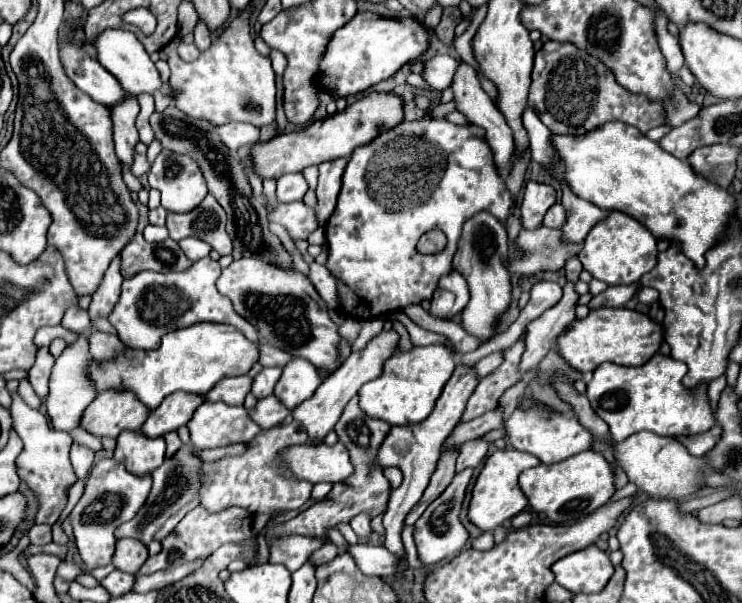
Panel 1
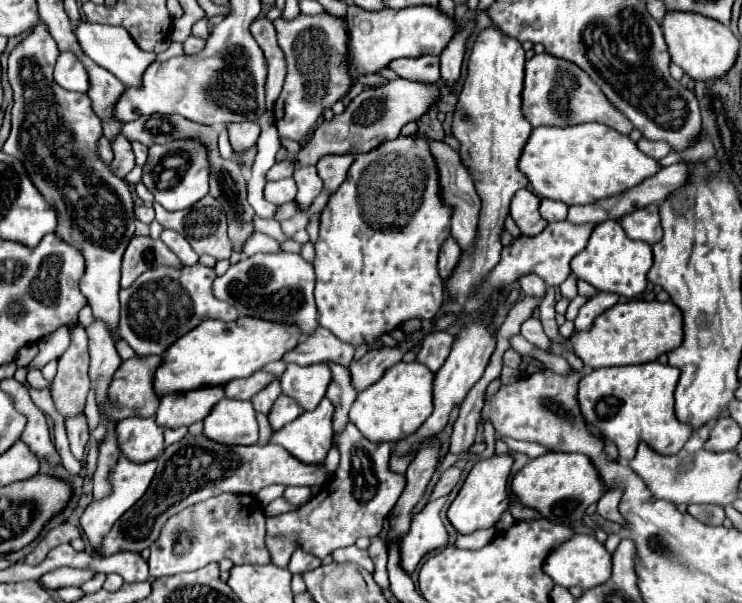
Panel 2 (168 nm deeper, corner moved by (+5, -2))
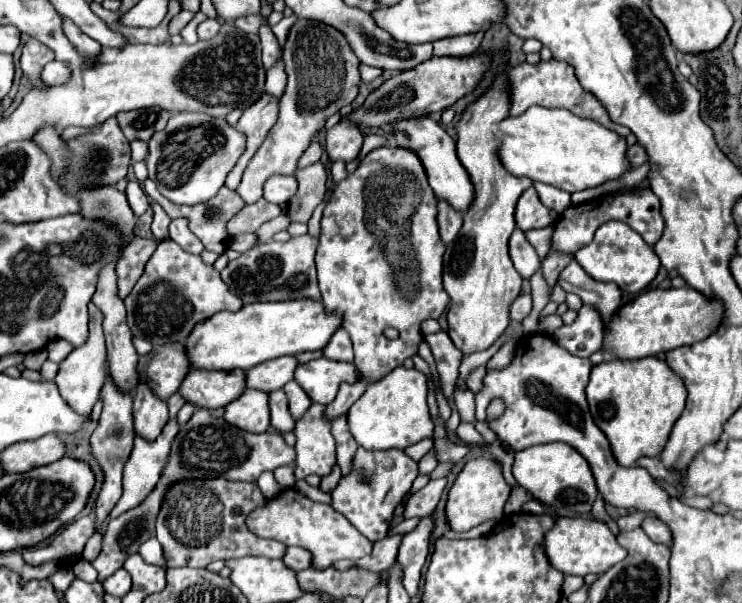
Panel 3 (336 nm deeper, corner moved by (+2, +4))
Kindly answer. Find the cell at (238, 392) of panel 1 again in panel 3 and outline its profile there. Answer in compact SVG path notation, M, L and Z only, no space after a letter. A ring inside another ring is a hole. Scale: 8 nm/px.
M280 357L268 363L260 363L260 367L252 367L246 371L246 387L260 391L282 389L294 377L298 361L294 357Z

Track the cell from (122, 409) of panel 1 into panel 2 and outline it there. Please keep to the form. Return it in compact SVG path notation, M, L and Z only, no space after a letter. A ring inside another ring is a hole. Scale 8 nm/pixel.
M133 357L121 363L109 385L109 399L113 405L107 409L113 421L125 417L153 417L157 411L157 393L153 393L153 369L161 365L161 357Z

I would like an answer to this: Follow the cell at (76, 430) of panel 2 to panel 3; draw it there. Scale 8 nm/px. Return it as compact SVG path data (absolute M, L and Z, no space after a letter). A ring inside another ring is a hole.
M92 303L88 305L88 313L90 313L90 323L88 323L90 337L88 337L88 341L82 347L74 349L60 363L58 377L54 379L62 399L82 417L88 417L92 407L98 401L98 393L100 393L100 387L104 383L104 363L106 363L106 345L104 345L104 335L102 335L102 315L100 315L100 311Z

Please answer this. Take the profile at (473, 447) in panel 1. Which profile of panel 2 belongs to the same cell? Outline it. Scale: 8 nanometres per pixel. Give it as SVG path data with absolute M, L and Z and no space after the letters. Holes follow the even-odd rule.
M449 467L449 469L445 469L443 475L439 477L437 485L433 487L431 495L429 495L429 501L435 501L437 497L445 497L445 495L449 495L449 491L455 487L455 483L459 481L459 477L461 477L461 469L457 469L457 467Z

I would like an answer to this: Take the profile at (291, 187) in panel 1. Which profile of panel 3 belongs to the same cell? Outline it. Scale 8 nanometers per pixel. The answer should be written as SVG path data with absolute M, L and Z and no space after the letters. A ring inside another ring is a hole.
M272 175L264 183L264 199L270 203L288 203L290 197L296 193L298 181L294 175Z

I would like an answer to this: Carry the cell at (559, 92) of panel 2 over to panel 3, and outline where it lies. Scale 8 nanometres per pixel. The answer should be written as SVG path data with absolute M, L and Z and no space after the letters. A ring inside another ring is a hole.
M550 59L550 61L540 61L540 63L536 63L536 65L520 63L520 65L516 65L516 67L510 69L508 79L510 79L510 115L512 115L512 117L522 115L522 113L524 113L528 107L532 107L532 105L540 105L540 107L560 107L560 109L572 111L574 115L596 119L598 123L602 123L604 127L616 131L616 133L622 135L622 137L628 137L628 135L630 135L628 127L616 125L616 123L610 119L606 107L604 107L594 95L590 95L588 91L582 89L582 85L578 83L578 79L576 79L576 75L574 75L574 67L568 65L566 61Z

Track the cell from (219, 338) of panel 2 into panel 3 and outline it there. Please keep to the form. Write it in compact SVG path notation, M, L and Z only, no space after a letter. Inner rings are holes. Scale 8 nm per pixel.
M294 299L288 303L252 303L240 311L220 311L202 323L196 323L186 339L186 355L190 369L232 371L252 369L264 361L296 355L302 351L318 351L328 343L332 331L340 327L340 317L328 315L320 301Z

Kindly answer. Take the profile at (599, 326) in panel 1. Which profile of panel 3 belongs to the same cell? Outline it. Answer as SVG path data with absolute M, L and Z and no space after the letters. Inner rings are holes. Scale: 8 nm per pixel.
M650 289L640 293L634 301L622 305L604 329L604 349L616 359L640 359L658 353L666 353L680 345L692 345L706 339L722 317L720 301L710 301L702 293L682 289Z

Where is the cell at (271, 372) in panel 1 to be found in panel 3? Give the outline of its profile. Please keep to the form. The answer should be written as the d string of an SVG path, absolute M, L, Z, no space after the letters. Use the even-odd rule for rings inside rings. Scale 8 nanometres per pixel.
M278 389L278 391L270 391L268 397L270 397L270 417L272 417L272 427L274 427L278 433L292 431L292 429L294 429L294 419L290 417L290 411L288 411L288 399L286 399L286 393L284 393L282 389Z

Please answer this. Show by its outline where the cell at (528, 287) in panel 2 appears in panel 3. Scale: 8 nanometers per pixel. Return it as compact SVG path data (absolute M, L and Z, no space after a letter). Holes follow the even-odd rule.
M514 229L510 237L510 257L514 261L516 271L522 275L522 279L530 279L540 269L542 263L534 247L526 241L522 229Z

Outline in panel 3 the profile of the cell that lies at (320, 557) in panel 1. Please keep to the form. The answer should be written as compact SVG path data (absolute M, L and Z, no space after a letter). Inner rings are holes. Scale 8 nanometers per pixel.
M288 547L282 561L288 567L292 567L294 571L302 571L302 569L308 569L312 565L312 553L308 549L302 549L302 547Z

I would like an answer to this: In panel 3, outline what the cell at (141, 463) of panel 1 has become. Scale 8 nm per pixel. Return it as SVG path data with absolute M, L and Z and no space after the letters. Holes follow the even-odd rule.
M146 385L136 387L132 413L134 413L134 431L138 437L146 441L156 439L162 433L164 425L168 423L166 401L156 399Z

